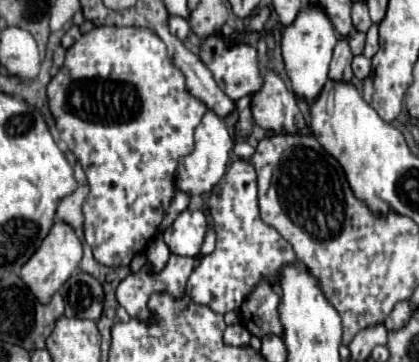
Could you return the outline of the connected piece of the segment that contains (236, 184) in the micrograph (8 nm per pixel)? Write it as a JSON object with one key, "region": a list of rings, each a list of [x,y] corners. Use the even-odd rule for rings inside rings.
{"region":[[[233,161],[217,187],[201,197],[213,219],[217,247],[211,255],[203,257],[189,277],[187,293],[197,305],[207,305],[215,313],[235,311],[257,285],[259,277],[279,279],[281,267],[295,261],[295,251],[271,225],[263,223],[257,203],[257,173],[249,161]]]}

